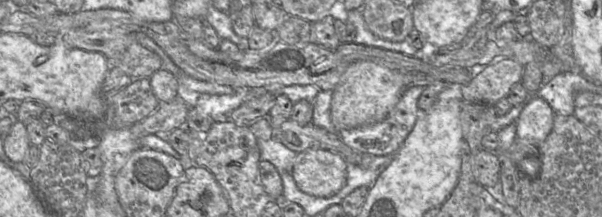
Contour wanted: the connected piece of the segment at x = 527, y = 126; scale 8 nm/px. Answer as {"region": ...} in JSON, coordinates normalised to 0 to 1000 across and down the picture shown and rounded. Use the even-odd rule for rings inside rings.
{"region":[[[885,438],[870,479],[855,571],[859,636],[865,650],[894,654],[917,604],[922,516],[912,475]]]}

